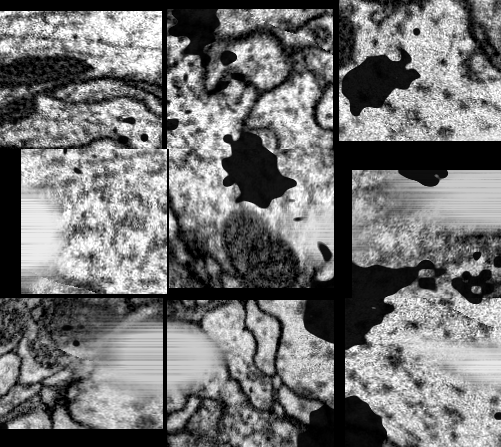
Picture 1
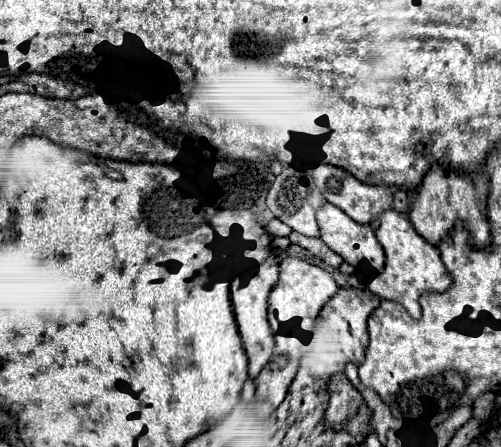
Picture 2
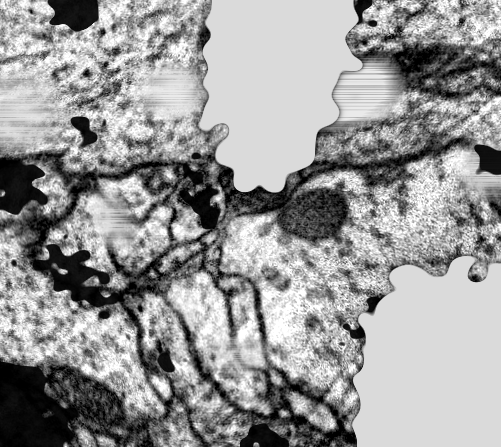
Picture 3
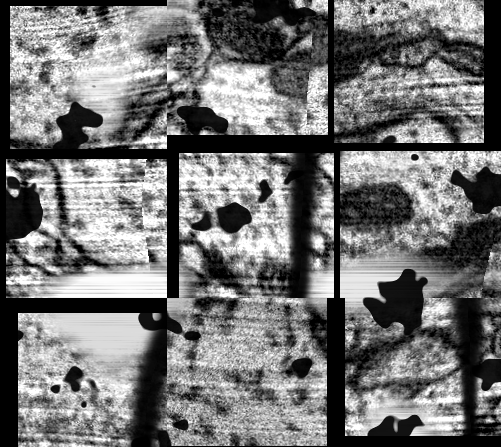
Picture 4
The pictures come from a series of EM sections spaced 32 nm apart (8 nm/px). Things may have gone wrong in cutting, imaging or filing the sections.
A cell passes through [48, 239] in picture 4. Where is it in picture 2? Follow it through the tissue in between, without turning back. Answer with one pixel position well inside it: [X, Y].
[304, 285]

